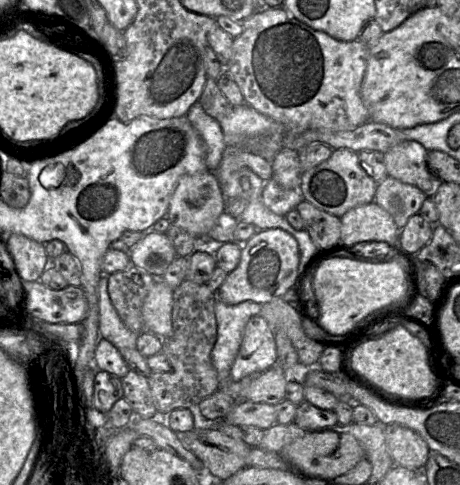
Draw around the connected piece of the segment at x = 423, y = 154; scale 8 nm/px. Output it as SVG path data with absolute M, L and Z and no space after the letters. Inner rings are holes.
M402 141L384 153L388 177L419 188L433 197L443 183L427 166L427 150L418 142Z

